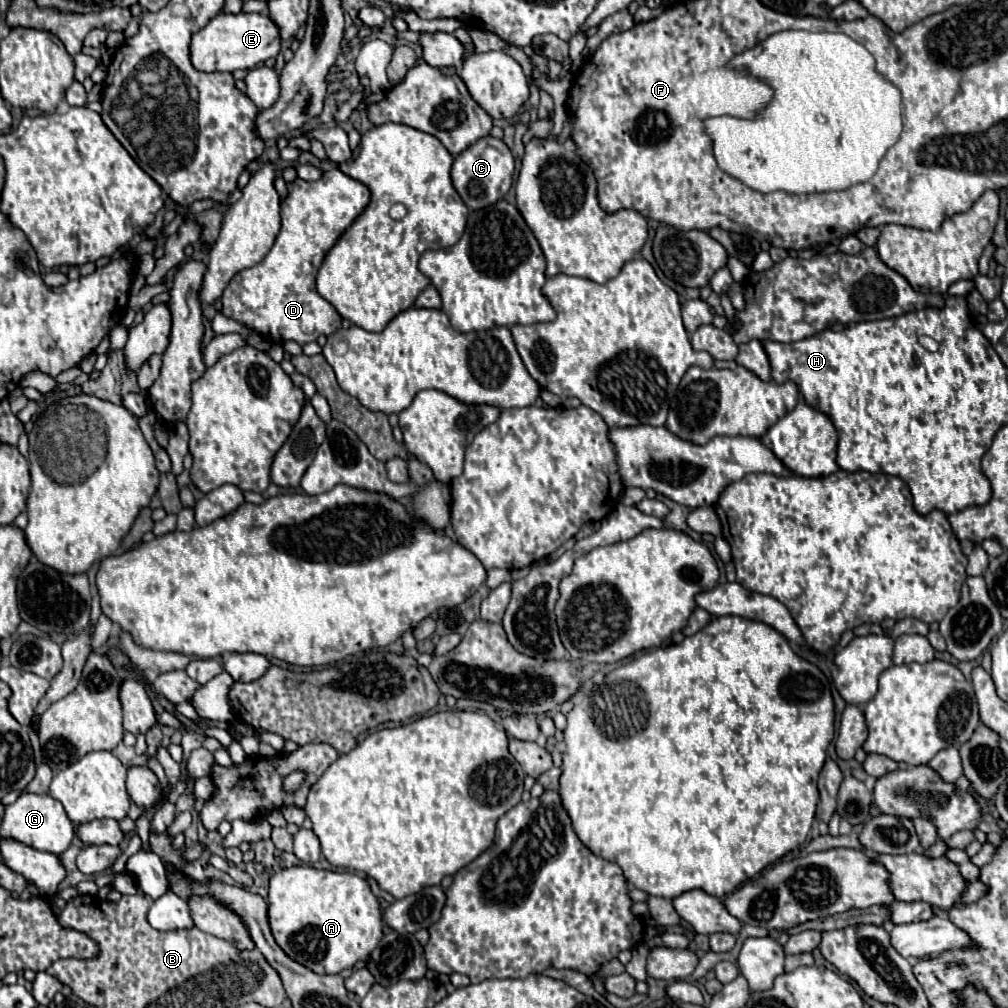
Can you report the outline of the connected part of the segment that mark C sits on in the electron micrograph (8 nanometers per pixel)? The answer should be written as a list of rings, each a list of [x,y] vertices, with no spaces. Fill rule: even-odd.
[[[483,137],[477,143],[473,143],[467,151],[455,157],[453,169],[451,169],[451,179],[453,187],[461,195],[463,203],[471,209],[485,209],[489,205],[495,205],[497,201],[505,199],[507,191],[513,185],[513,171],[515,171],[515,161],[509,151],[509,147],[495,137]]]

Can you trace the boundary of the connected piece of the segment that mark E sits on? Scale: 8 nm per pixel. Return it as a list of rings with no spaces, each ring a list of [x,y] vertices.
[[[241,13],[241,15],[215,15],[203,29],[193,33],[189,55],[191,63],[197,71],[235,71],[235,69],[251,69],[257,63],[275,57],[281,49],[279,31],[267,15],[261,13]]]

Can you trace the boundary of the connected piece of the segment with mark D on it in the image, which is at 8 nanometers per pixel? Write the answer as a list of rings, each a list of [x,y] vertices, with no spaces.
[[[331,169],[319,181],[295,179],[287,185],[289,197],[281,201],[281,231],[275,245],[261,263],[239,271],[221,295],[221,313],[247,329],[263,335],[271,343],[297,341],[305,345],[317,341],[319,335],[331,335],[341,329],[341,315],[315,289],[315,279],[323,259],[337,239],[351,227],[351,223],[369,205],[369,189]]]

